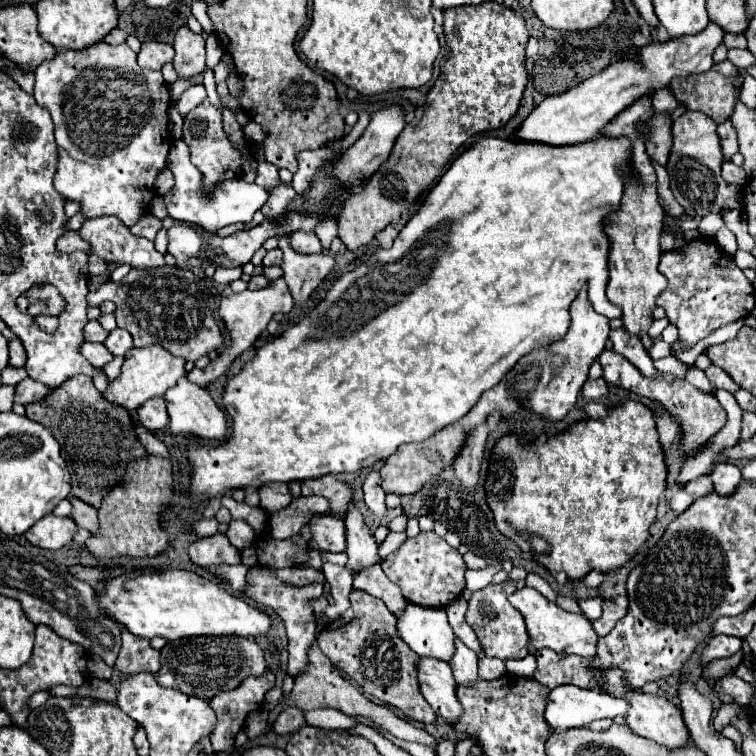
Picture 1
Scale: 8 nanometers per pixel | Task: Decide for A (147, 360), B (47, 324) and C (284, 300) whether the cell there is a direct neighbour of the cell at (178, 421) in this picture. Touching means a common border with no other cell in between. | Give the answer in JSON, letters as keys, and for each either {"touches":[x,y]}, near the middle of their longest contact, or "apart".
{"A":{"touches":[174,385]},"B":"apart","C":{"touches":[194,383]}}

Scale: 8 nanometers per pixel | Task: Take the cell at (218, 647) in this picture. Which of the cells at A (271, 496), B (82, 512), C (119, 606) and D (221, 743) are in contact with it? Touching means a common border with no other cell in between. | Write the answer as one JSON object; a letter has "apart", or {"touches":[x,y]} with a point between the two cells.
{"A":"apart","B":"apart","C":{"touches":[215,635]},"D":{"touches":[238,685]}}

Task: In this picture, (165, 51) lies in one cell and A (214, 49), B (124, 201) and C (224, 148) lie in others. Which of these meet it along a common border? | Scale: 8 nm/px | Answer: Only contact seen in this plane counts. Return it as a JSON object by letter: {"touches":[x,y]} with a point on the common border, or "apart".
{"A":"apart","B":{"touches":[144,68]},"C":"apart"}

